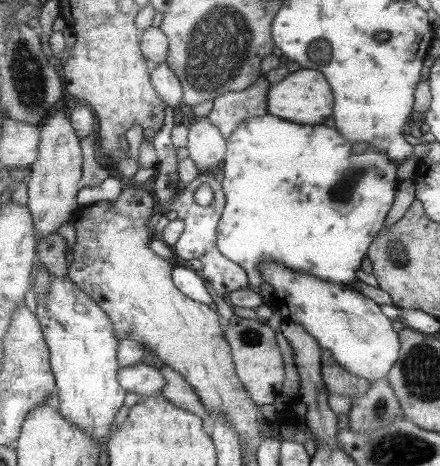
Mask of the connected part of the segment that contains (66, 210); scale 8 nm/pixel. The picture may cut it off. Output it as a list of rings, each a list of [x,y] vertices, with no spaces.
[[[67,110],[55,112],[41,127],[41,147],[36,162],[31,167],[29,179],[30,203],[39,241],[49,234],[57,234],[65,222],[73,222],[80,210],[80,193],[84,189],[82,137],[77,134],[71,114]]]

